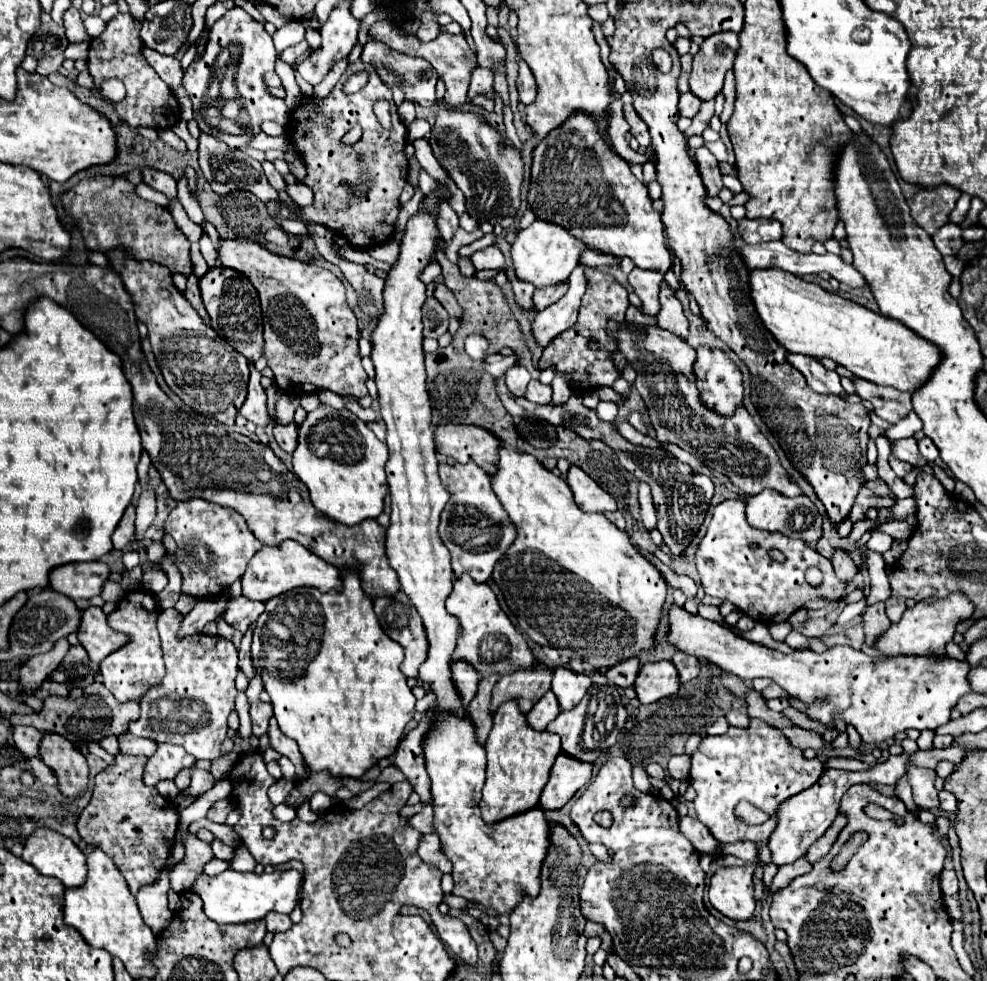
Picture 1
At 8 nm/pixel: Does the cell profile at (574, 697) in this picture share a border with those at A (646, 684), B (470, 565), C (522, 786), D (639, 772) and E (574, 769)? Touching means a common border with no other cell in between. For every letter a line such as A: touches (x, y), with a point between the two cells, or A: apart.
A: apart
B: apart
C: apart
D: apart
E: apart

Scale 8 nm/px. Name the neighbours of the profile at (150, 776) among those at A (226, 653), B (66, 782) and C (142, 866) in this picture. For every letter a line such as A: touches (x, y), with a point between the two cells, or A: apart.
A: touches (182, 747)
B: apart
C: touches (143, 775)

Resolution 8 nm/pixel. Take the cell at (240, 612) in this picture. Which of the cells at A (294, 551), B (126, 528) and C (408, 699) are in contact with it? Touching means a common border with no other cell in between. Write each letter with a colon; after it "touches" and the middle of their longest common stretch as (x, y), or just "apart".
A: touches (252, 600)
B: apart
C: touches (260, 614)

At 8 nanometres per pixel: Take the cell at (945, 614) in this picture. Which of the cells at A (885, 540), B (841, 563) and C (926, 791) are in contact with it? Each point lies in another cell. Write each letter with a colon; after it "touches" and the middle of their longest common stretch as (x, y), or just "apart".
A: apart
B: apart
C: apart

